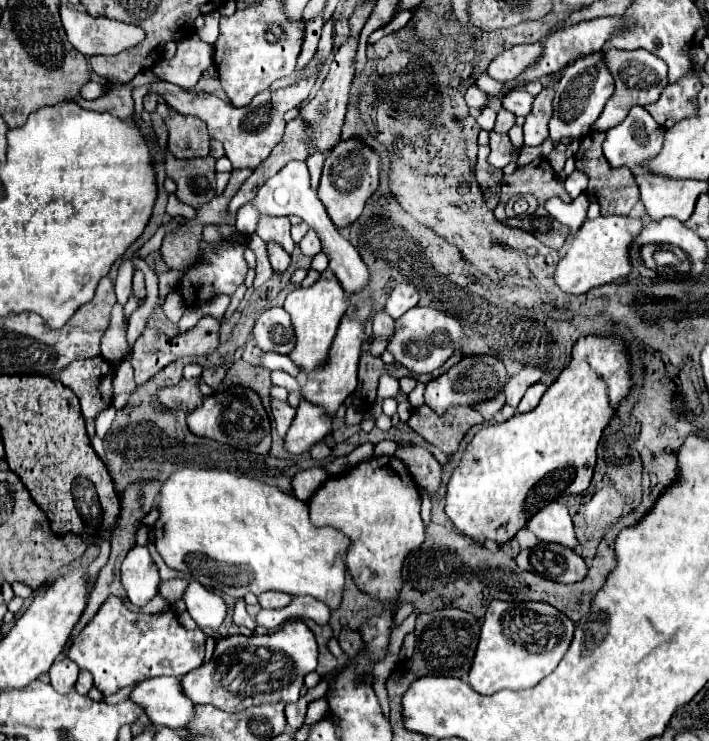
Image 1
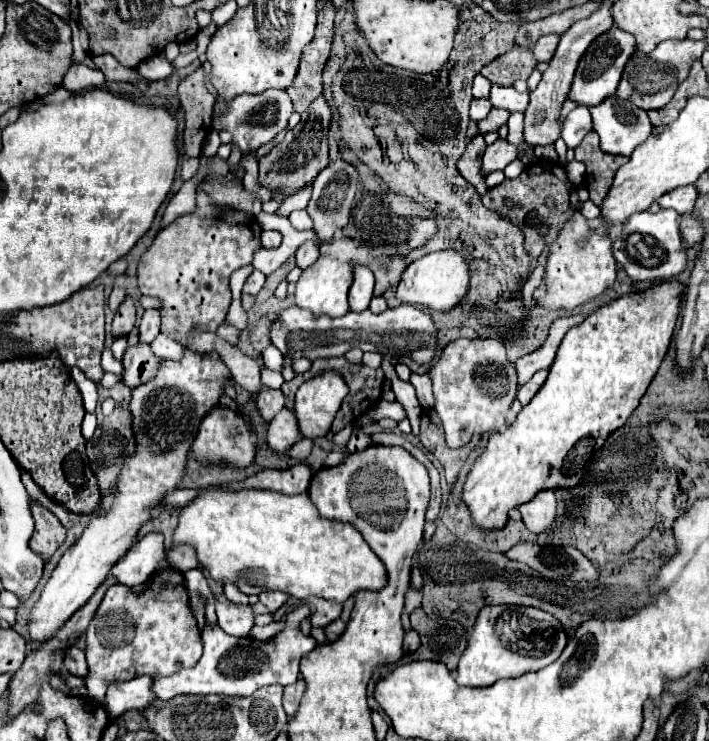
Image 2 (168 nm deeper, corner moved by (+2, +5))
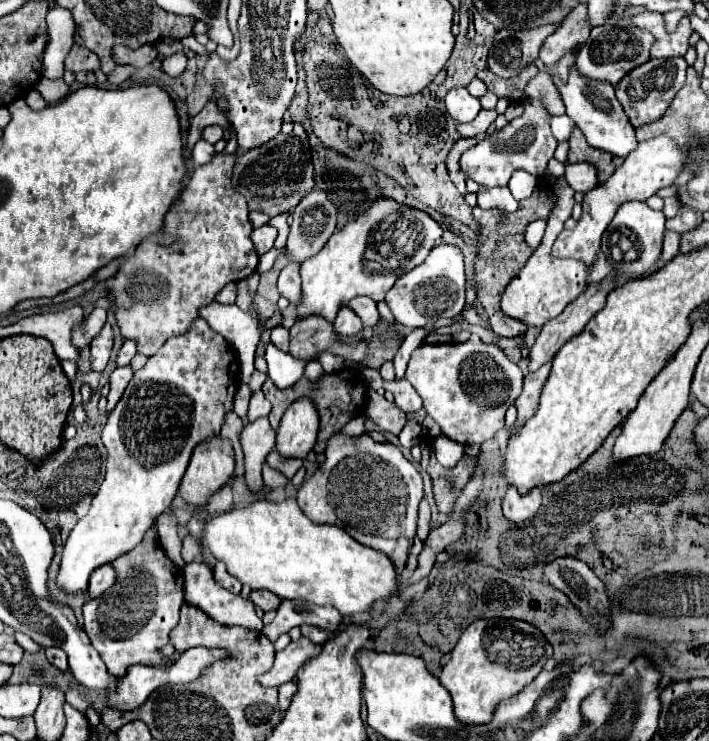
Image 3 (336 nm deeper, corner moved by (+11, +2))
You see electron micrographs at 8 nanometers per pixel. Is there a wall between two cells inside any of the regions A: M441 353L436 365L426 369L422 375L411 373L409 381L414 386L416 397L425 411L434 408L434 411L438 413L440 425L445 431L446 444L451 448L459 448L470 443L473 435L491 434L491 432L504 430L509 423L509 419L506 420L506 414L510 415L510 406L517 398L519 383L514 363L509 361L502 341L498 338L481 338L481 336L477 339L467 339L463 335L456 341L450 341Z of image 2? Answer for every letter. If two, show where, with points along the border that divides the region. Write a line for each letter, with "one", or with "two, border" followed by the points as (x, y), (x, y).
A: two, border (426, 372), (432, 385), (433, 407)

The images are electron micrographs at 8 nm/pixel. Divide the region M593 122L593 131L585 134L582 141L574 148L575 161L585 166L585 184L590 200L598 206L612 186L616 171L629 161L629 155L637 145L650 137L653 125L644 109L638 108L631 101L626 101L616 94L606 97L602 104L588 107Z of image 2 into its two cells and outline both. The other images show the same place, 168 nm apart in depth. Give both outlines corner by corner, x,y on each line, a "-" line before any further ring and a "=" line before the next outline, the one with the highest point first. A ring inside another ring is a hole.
616,94
606,97
602,104
588,107
593,122
593,131
599,136
599,145
603,153
629,156
637,145
641,145
650,137
653,125
644,109
638,108
631,101
626,101
=
596,131
585,134
582,141
574,148
575,161
585,166
585,184
590,200
598,206
612,186
616,171
629,161
629,156
603,153

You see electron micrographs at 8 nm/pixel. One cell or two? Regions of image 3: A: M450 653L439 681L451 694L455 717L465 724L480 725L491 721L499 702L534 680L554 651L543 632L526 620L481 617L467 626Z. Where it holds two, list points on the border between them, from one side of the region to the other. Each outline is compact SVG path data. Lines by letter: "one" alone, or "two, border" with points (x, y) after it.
A: one

